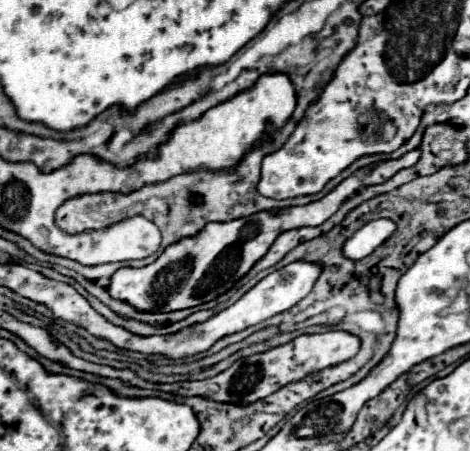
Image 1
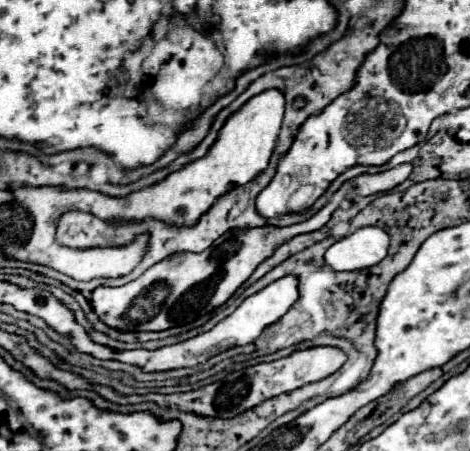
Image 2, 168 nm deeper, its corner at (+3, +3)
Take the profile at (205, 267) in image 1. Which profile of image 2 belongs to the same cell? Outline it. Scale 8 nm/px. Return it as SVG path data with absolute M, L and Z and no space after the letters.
M401 164L393 170L379 172L379 174L361 174L355 180L345 182L311 220L305 220L301 224L287 226L287 228L253 228L253 230L243 230L243 232L231 230L223 234L221 238L217 238L213 246L201 254L177 252L165 258L163 262L151 266L143 276L139 276L137 280L125 286L119 286L119 288L99 286L91 294L89 302L103 324L121 332L161 332L173 326L189 324L195 318L203 316L203 310L209 314L221 304L225 304L235 294L235 290L253 274L253 270L277 250L277 244L283 244L285 240L291 240L293 236L323 228L343 200L353 200L355 196L373 196L373 194L389 192L397 184L405 182L409 174L411 174L411 164Z

